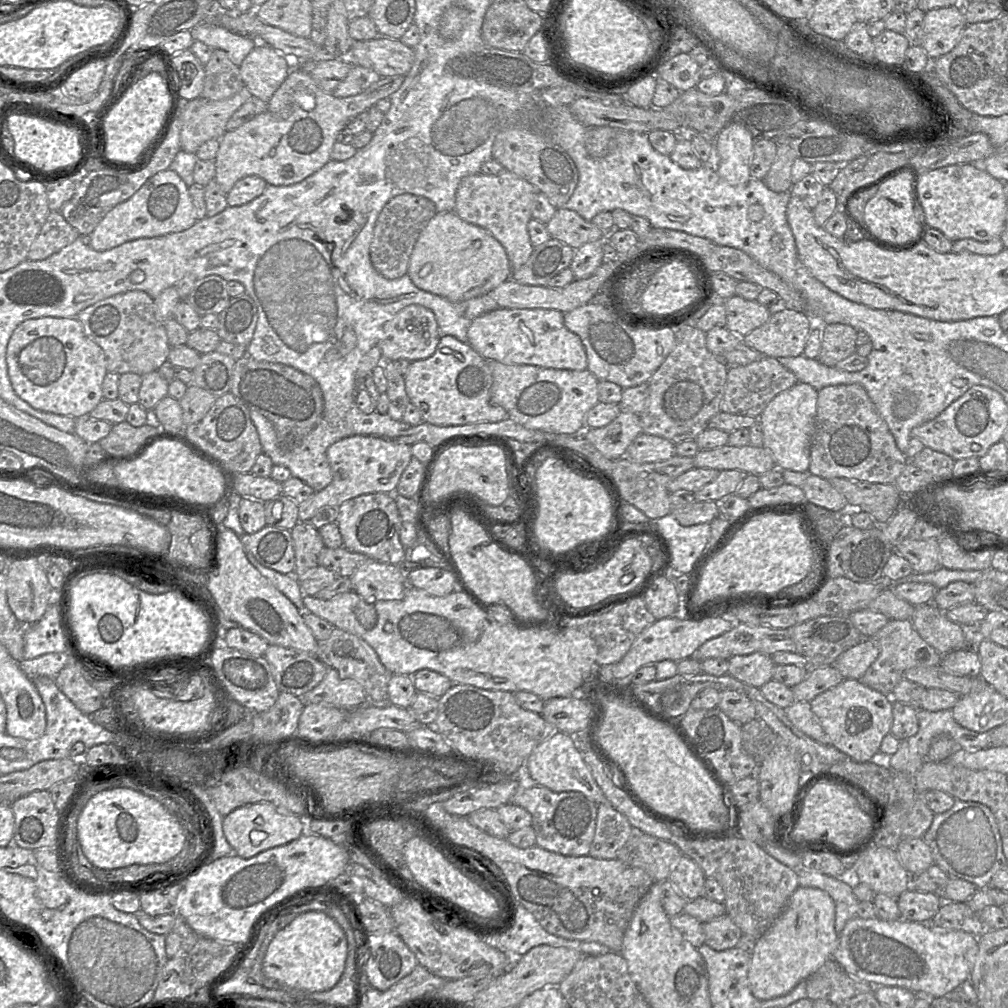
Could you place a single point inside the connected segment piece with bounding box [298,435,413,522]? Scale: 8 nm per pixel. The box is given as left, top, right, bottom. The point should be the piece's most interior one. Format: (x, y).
(361, 464)

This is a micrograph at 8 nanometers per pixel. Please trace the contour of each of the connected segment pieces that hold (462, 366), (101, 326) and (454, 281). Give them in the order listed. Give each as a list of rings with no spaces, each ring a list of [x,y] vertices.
[[[442,336],[434,354],[412,361],[404,376],[409,400],[419,410],[424,422],[437,426],[495,423],[508,418],[507,411],[492,402],[493,376],[489,362],[470,344]]]
[[[141,290],[113,295],[88,306],[77,319],[88,335],[105,353],[108,372],[132,372],[140,376],[156,371],[167,360],[171,346],[164,323],[156,320],[154,300]]]
[[[454,211],[436,213],[414,245],[407,275],[421,290],[451,302],[461,302],[486,295],[511,278],[511,264],[501,243],[487,230],[462,220]]]

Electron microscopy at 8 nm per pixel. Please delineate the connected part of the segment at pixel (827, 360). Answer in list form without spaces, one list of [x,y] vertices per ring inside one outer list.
[[[847,324],[821,325],[821,348],[818,360],[825,366],[835,366],[841,360],[855,353],[857,330]]]

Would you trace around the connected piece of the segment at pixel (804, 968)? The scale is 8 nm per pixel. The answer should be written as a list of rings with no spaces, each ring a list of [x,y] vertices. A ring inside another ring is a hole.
[[[801,886],[795,890],[782,913],[757,939],[751,955],[748,971],[749,987],[757,999],[771,1000],[790,993],[801,981],[806,980],[832,958],[839,937],[835,930],[835,914],[835,903],[826,891]]]

